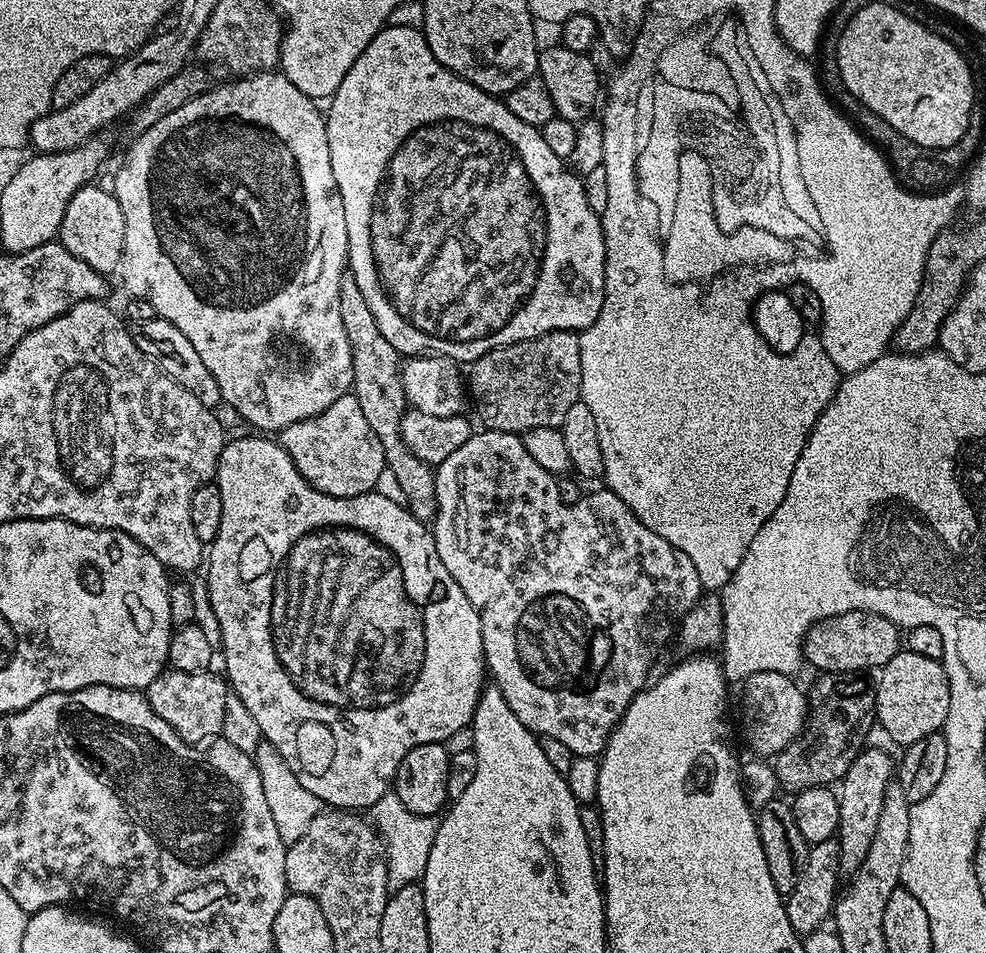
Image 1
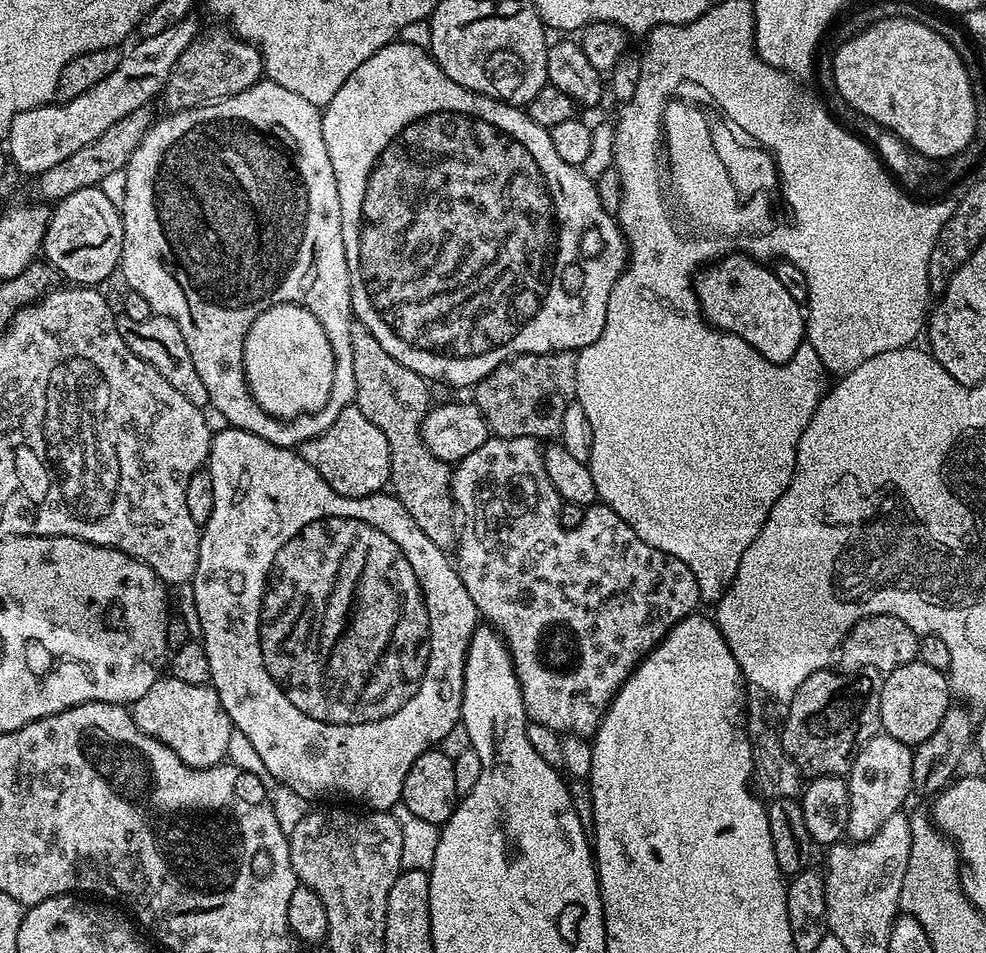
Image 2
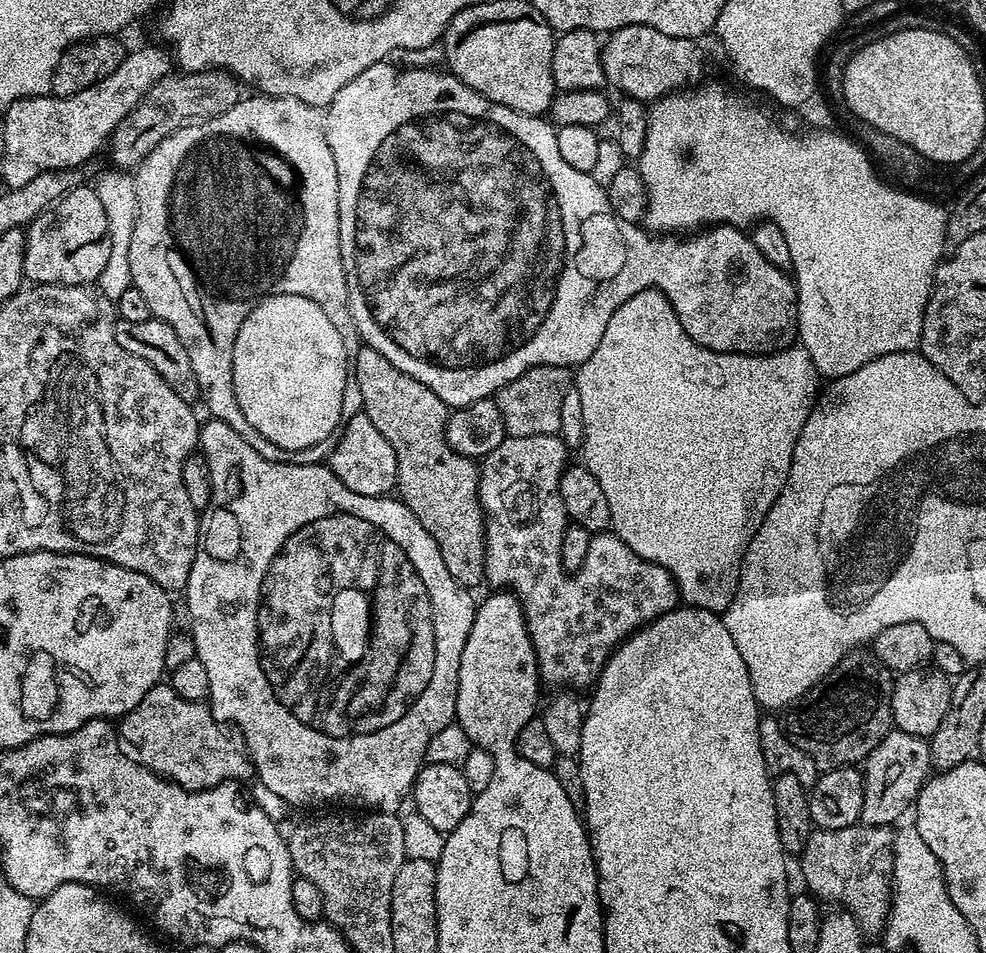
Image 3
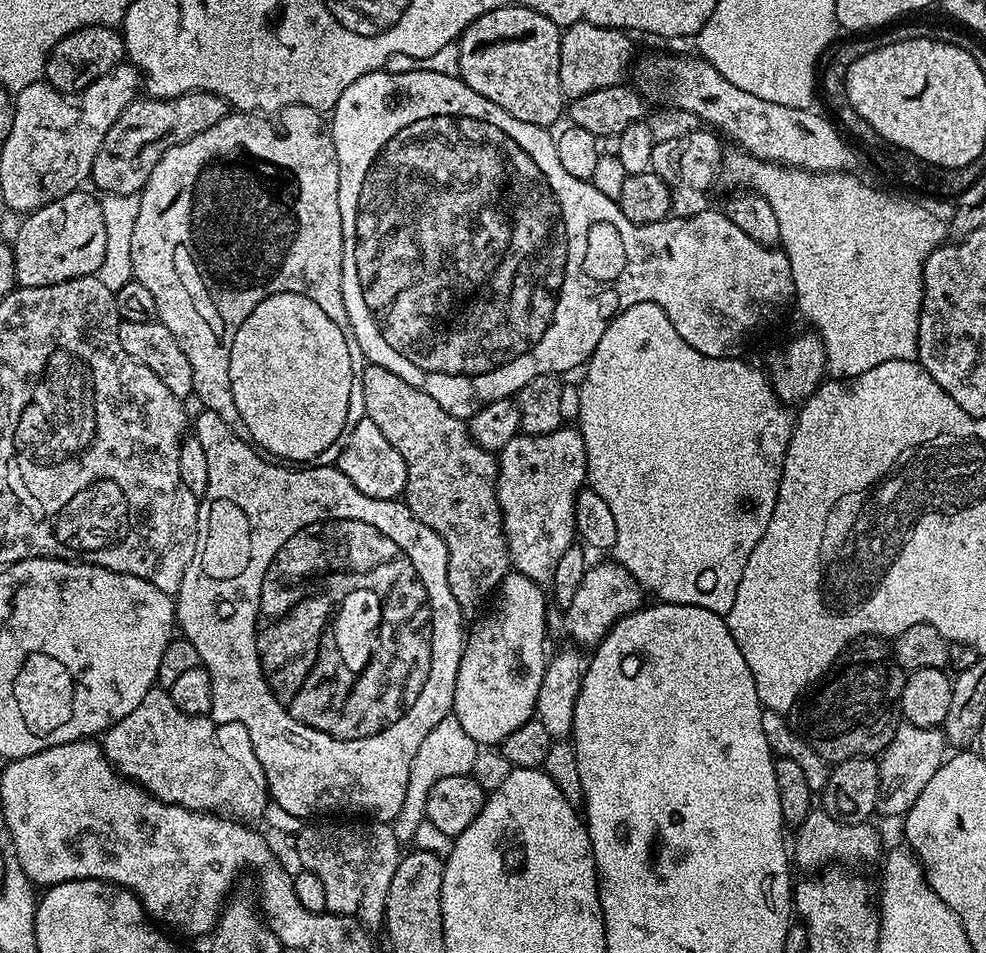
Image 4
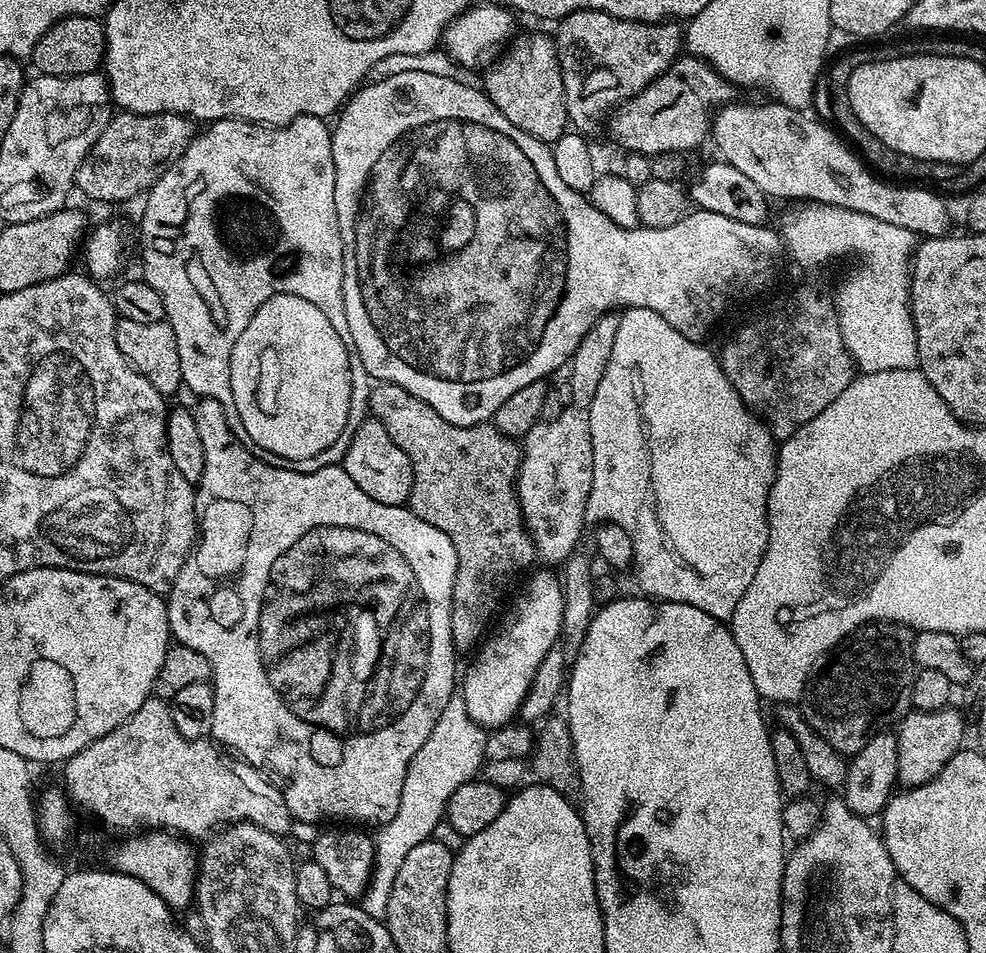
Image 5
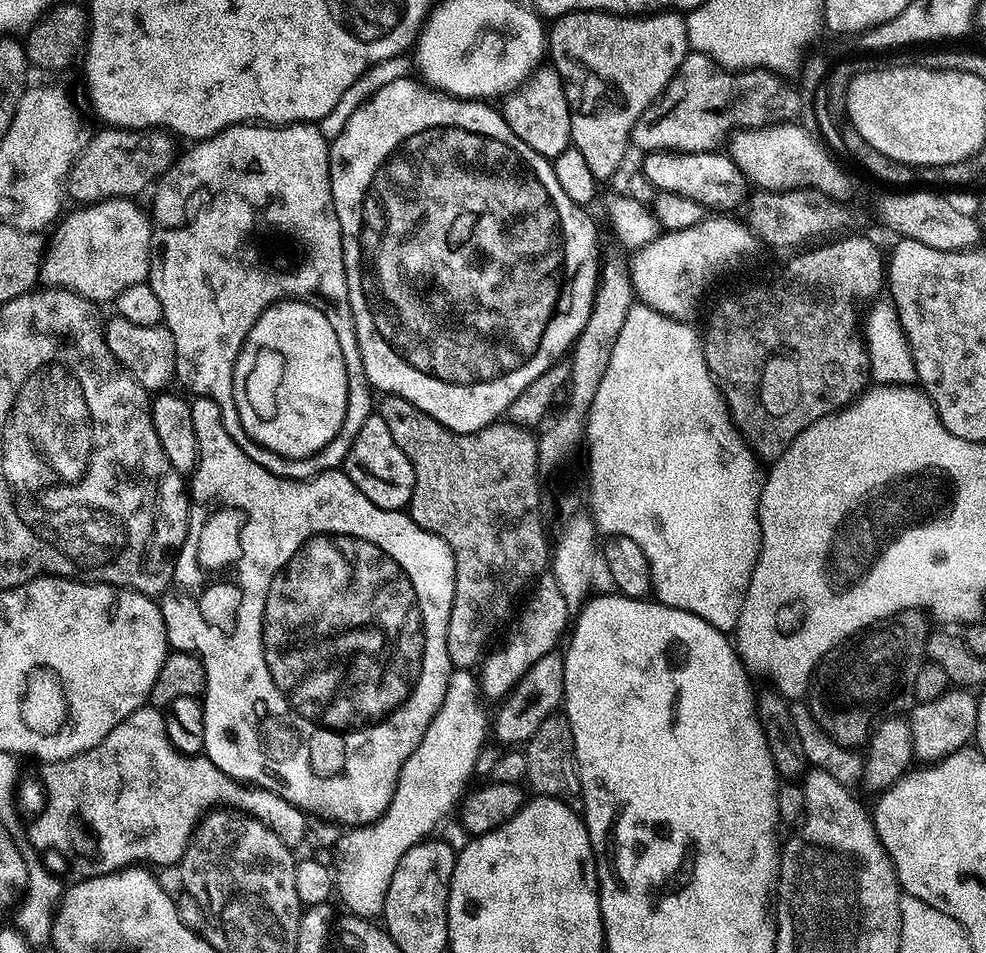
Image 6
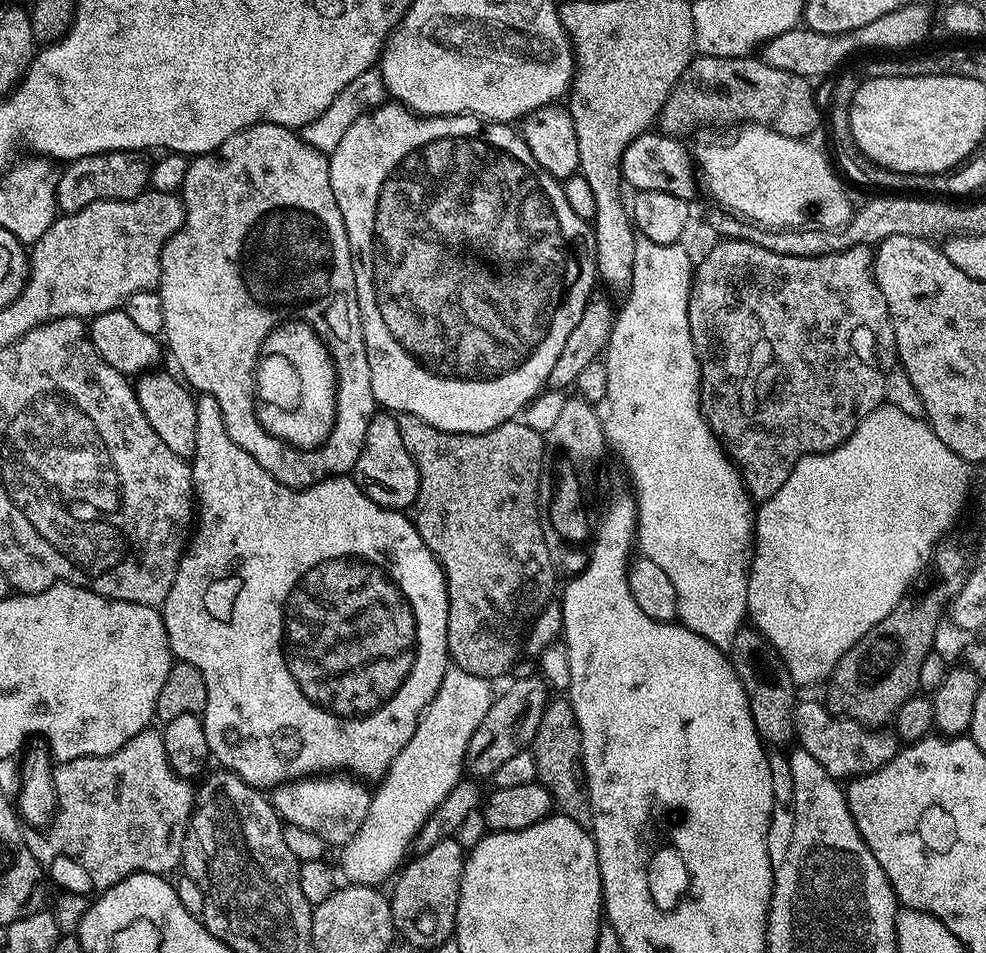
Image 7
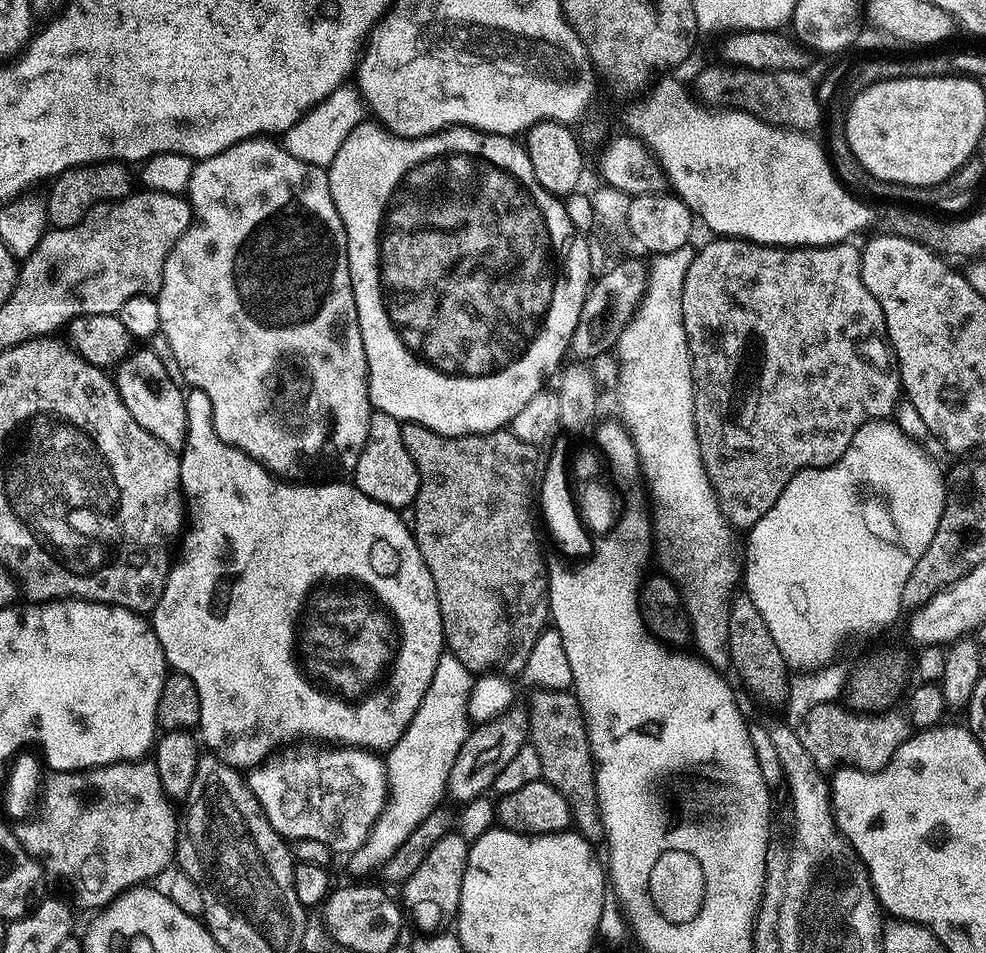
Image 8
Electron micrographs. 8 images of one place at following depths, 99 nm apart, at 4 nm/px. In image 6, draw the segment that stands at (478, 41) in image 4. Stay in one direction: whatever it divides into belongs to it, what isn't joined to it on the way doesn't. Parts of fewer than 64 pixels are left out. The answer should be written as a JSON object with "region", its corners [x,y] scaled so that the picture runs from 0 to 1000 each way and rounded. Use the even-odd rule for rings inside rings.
{"region":[[[550,69],[544,73],[534,85],[521,97],[510,102],[509,121],[511,127],[546,162],[562,166],[577,155],[580,149],[578,141],[578,115],[574,107],[572,87],[563,71]]]}

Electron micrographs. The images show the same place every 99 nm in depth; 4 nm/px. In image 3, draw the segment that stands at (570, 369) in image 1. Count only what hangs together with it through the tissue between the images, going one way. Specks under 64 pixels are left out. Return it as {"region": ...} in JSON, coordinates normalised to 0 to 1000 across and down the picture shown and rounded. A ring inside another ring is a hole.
{"region":[[[557,382],[540,385],[518,399],[501,418],[509,434],[512,454],[519,459],[565,456],[569,449],[570,421],[579,403],[580,392],[576,386]]]}

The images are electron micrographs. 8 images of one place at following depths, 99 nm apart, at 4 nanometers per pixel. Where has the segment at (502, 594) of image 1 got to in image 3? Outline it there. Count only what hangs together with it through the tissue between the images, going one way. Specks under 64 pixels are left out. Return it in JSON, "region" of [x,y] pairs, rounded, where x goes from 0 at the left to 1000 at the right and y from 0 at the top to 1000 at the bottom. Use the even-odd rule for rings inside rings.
{"region":[[[567,456],[544,458],[544,459],[519,459],[515,458],[505,468],[505,472],[501,472],[495,478],[490,480],[487,492],[487,530],[491,532],[491,609],[499,612],[498,615],[503,619],[518,619],[522,621],[523,626],[527,630],[527,635],[531,637],[531,651],[535,654],[535,664],[540,671],[540,677],[544,683],[544,700],[548,702],[548,711],[553,719],[568,718],[564,720],[579,720],[581,723],[595,723],[597,720],[603,719],[604,712],[609,710],[609,704],[613,701],[617,689],[621,687],[622,682],[633,671],[636,671],[642,663],[648,662],[654,655],[662,653],[665,648],[673,643],[681,642],[689,633],[689,621],[686,615],[686,609],[673,596],[665,591],[659,591],[649,583],[643,581],[641,577],[631,568],[625,569],[625,583],[621,581],[621,558],[615,558],[615,571],[609,571],[609,604],[588,604],[585,601],[572,600],[564,604],[564,609],[560,609],[560,596],[556,596],[556,613],[552,613],[552,588],[564,588],[564,567],[570,567],[572,555],[568,552],[568,531],[570,523],[568,522],[568,512],[560,512],[560,508],[556,508],[556,495],[552,495],[552,508],[548,508],[548,512],[544,512],[544,516],[535,516],[535,499],[540,499],[540,491],[535,491],[535,483],[540,483],[540,487],[544,487],[544,483],[568,483],[568,467],[572,463]]]}

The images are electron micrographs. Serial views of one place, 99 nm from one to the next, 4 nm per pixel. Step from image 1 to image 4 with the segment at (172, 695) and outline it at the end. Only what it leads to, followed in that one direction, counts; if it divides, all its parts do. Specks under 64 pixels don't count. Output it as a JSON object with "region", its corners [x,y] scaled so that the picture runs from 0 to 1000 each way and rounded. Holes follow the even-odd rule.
{"region":[[[155,720],[148,728],[148,732],[144,732],[144,737],[140,737],[140,741],[136,741],[136,745],[128,749],[128,753],[124,753],[104,769],[103,784],[105,794],[125,813],[137,818],[139,823],[149,827],[155,835],[167,839],[169,844],[184,844],[187,848],[198,852],[230,850],[248,861],[260,863],[256,861],[260,859],[263,861],[274,841],[273,836],[267,836],[260,830],[253,813],[237,800],[236,790],[230,789],[219,778],[219,767],[220,761],[211,751],[189,749],[176,739],[173,725]]]}

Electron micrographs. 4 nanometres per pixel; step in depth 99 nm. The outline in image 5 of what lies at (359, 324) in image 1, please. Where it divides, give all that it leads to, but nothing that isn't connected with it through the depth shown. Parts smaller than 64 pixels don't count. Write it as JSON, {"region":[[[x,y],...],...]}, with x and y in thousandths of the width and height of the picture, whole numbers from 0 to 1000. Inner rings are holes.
{"region":[[[382,402],[373,412],[373,431],[376,440],[391,447],[396,460],[400,460],[408,476],[416,481],[418,517],[414,519],[413,532],[424,544],[428,544],[428,548],[444,552],[444,556],[448,556],[448,560],[460,569],[465,594],[458,620],[458,676],[463,685],[478,685],[496,662],[495,654],[499,645],[508,641],[507,629],[515,617],[514,609],[525,603],[530,596],[539,597],[540,588],[545,587],[540,559],[532,554],[530,539],[527,538],[527,524],[523,522],[528,467],[520,459],[509,455],[498,443],[460,447],[452,443],[452,439],[448,439],[440,426],[428,422],[428,418],[416,413],[416,409],[408,409],[408,405]]]}

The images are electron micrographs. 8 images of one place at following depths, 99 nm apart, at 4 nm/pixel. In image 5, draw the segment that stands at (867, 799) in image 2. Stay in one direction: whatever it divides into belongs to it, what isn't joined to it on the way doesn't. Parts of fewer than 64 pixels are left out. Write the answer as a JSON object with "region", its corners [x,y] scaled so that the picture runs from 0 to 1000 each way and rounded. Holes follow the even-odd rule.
{"region":[[[962,741],[952,743],[946,747],[923,745],[912,757],[907,768],[911,779],[911,810],[909,817],[918,828],[930,827],[939,821],[943,821],[953,811],[955,804],[959,804],[959,800],[963,800],[963,795],[968,795],[968,791],[975,788],[977,781],[974,780],[978,776],[978,756],[969,747],[968,743]]]}

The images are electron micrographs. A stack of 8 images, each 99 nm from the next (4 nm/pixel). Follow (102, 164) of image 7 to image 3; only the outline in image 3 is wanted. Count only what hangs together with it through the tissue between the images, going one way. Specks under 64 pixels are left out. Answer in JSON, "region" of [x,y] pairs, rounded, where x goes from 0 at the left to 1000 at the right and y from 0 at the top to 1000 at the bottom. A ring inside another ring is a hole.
{"region":[[[208,73],[205,76],[184,75],[183,80],[171,78],[165,80],[142,104],[140,111],[120,128],[108,152],[108,159],[114,163],[113,170],[119,177],[137,178],[143,170],[172,141],[176,141],[182,134],[188,134],[200,126],[212,126],[215,122],[225,120],[233,115],[245,104],[244,89],[240,81],[230,73]]]}

